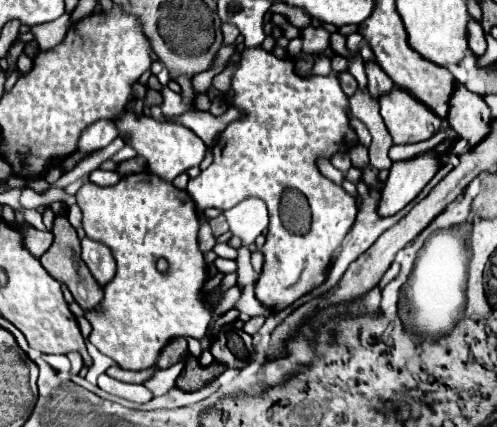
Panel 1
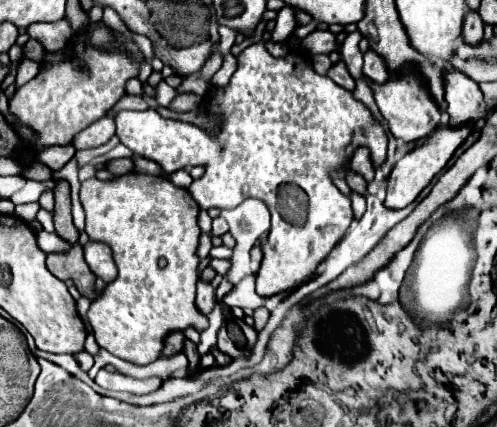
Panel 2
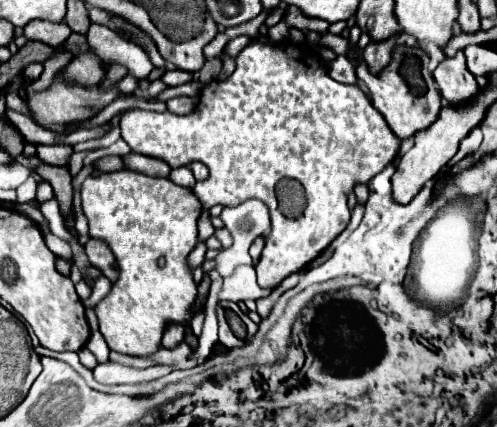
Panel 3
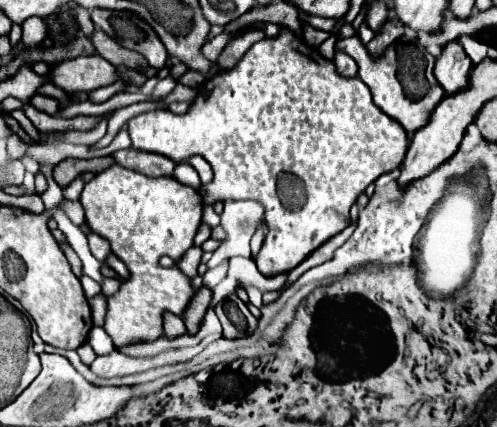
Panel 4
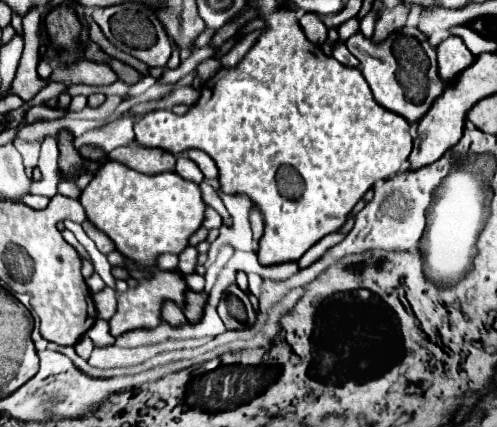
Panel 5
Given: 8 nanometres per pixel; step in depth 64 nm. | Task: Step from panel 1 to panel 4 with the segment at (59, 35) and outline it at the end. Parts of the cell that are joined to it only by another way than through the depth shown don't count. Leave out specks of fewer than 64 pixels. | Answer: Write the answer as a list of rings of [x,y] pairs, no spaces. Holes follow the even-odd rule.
[[[28,18],[24,24],[22,24],[22,42],[26,48],[30,46],[38,46],[46,36],[48,36],[48,26],[44,20],[40,18]]]

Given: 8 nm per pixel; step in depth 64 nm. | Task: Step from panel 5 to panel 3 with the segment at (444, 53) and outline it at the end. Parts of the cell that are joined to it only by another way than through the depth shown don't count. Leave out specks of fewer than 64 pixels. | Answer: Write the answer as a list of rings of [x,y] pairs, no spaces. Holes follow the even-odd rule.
[[[458,52],[456,58],[444,58],[444,62],[434,70],[434,80],[442,98],[450,106],[464,106],[480,92],[476,78],[466,68],[464,52]]]

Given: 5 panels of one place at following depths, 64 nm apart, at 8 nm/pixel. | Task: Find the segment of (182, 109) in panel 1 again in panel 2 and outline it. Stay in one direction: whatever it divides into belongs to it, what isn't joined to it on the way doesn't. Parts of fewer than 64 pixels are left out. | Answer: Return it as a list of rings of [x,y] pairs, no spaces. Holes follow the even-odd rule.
[[[160,82],[156,88],[156,102],[164,108],[170,108],[170,102],[176,98],[176,90],[172,90],[166,82]]]

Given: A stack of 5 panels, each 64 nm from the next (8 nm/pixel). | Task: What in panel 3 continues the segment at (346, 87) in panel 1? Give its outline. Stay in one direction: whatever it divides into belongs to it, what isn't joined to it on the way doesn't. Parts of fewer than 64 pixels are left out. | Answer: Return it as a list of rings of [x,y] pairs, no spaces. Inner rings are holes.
[[[338,56],[338,58],[330,64],[328,74],[330,74],[336,82],[342,82],[342,84],[356,84],[354,64],[352,64],[346,56]]]

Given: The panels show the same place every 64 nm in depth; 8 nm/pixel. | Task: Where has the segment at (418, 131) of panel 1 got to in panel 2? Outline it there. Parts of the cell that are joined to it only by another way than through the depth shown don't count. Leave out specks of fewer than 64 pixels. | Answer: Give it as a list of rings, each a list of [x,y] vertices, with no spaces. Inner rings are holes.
[[[406,72],[402,76],[392,76],[388,80],[388,84],[382,84],[382,86],[372,84],[370,80],[366,80],[366,82],[372,86],[376,104],[396,140],[404,140],[404,142],[424,140],[428,134],[432,134],[440,126],[440,110],[436,108],[436,102],[432,100],[432,96],[428,96],[424,84],[420,82],[420,78],[414,72]]]

